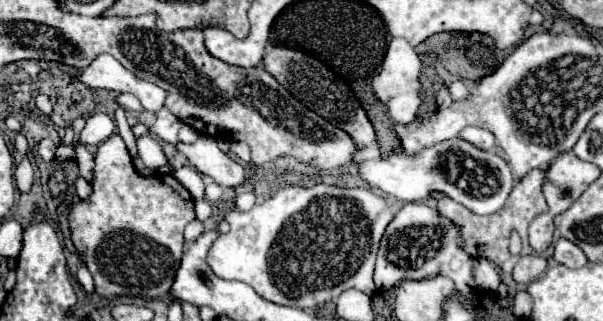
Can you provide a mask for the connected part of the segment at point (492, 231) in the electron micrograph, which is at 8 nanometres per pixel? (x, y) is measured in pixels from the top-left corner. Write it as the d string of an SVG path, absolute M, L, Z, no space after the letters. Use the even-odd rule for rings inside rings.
M532 169L524 179L520 179L512 193L508 195L508 201L504 203L504 207L494 213L494 215L488 215L488 217L480 217L476 213L472 213L470 209L466 209L464 205L456 203L454 199L450 197L444 197L438 201L438 211L440 215L452 219L454 223L458 223L462 227L462 237L464 237L464 249L468 255L472 257L486 257L488 261L496 263L502 271L510 273L516 265L516 261L522 257L522 255L530 255L534 253L534 249L530 247L528 243L528 225L530 221L540 215L540 213L546 213L548 211L548 205L544 201L544 195L542 195L542 181L544 181L544 169ZM512 231L518 231L518 235L522 237L522 253L520 255L512 255L508 251L508 243L510 243L510 233Z

